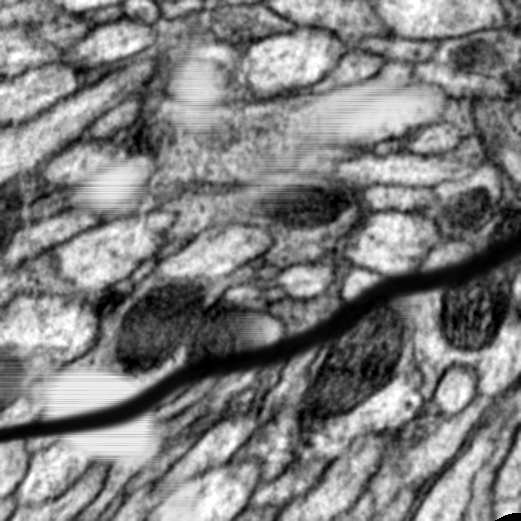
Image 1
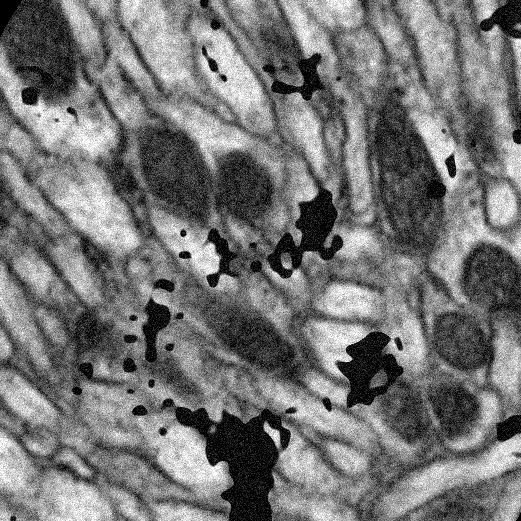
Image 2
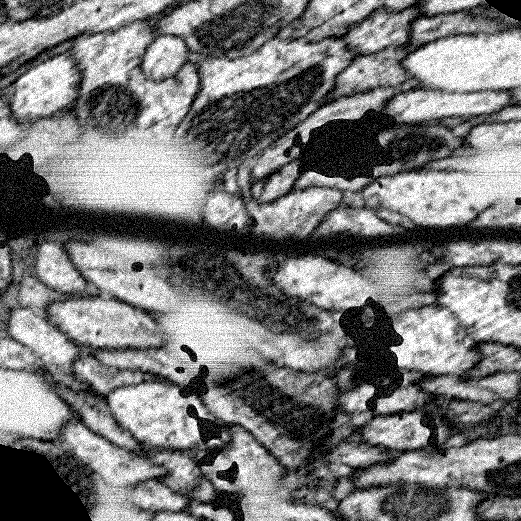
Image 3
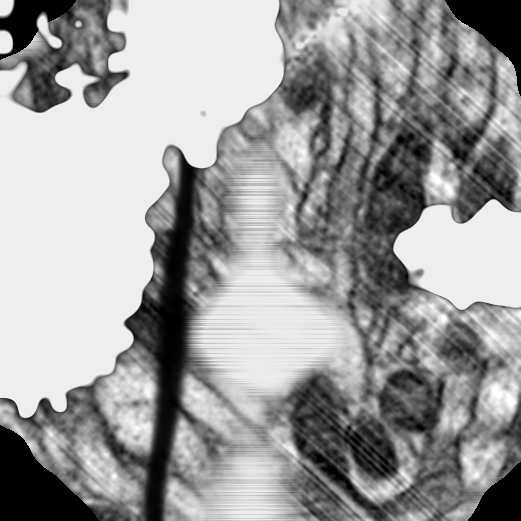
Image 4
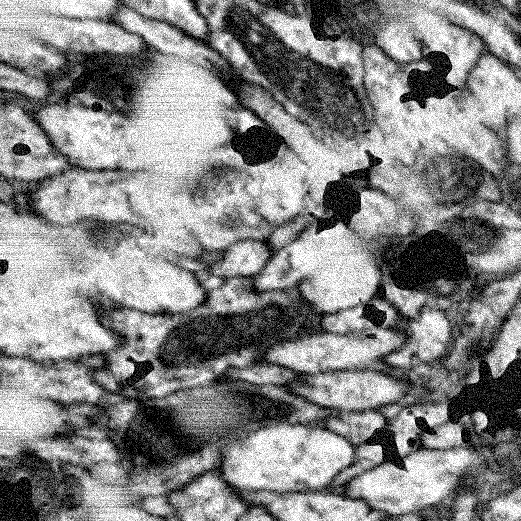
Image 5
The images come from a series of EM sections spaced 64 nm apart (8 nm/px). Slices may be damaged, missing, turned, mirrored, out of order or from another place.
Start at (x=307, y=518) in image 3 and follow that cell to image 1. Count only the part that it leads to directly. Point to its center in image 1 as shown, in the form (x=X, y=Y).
(x=121, y=38)

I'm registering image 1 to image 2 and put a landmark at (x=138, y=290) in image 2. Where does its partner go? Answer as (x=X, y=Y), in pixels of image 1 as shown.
(x=167, y=200)

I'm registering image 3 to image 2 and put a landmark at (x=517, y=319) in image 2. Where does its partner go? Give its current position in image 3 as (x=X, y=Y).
(x=59, y=115)

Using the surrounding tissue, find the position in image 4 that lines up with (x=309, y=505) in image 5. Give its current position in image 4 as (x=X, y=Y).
(x=94, y=440)

